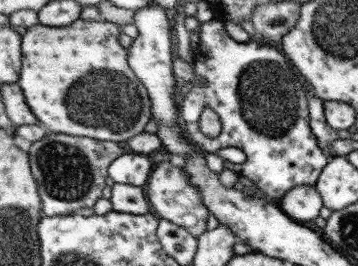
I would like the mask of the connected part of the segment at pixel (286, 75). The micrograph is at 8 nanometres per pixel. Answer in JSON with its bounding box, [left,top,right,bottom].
[178,19,329,202]

